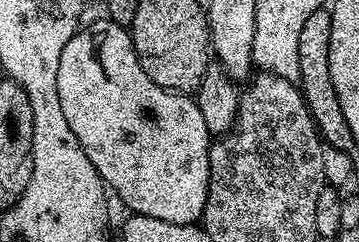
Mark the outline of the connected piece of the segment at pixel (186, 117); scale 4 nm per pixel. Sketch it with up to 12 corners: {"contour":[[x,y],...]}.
{"contour":[[128,29],[65,42],[57,98],[132,213],[202,221],[211,131]]}

